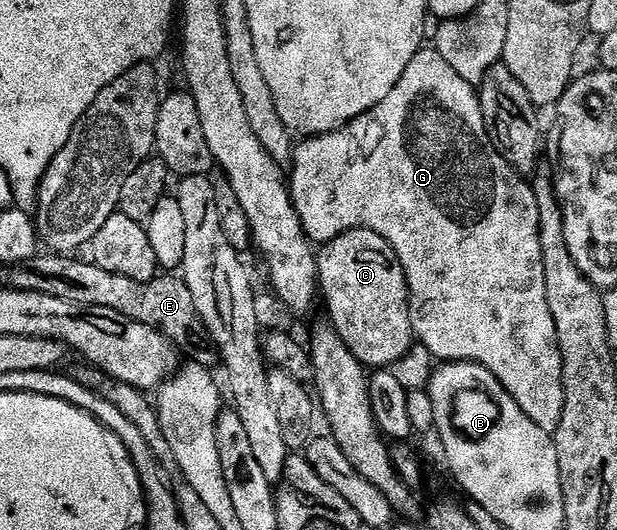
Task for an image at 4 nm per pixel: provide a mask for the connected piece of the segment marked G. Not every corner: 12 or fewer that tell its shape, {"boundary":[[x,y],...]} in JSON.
{"boundary":[[433,48],[299,140],[311,242],[376,231],[417,344],[564,413],[538,194]]}

